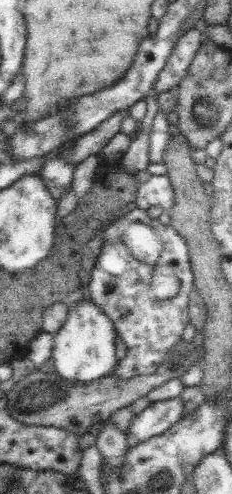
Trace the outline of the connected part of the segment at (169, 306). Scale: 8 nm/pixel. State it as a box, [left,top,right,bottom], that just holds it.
[88,208,194,379]

